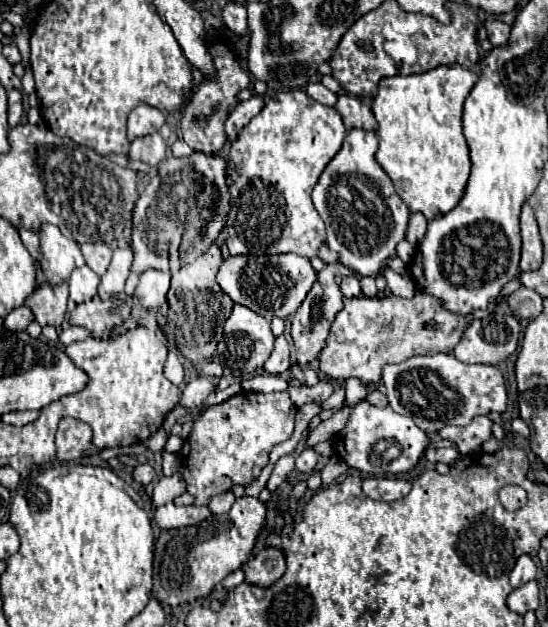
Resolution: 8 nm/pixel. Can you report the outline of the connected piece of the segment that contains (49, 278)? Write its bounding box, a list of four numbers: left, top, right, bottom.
[36,223,84,287]

